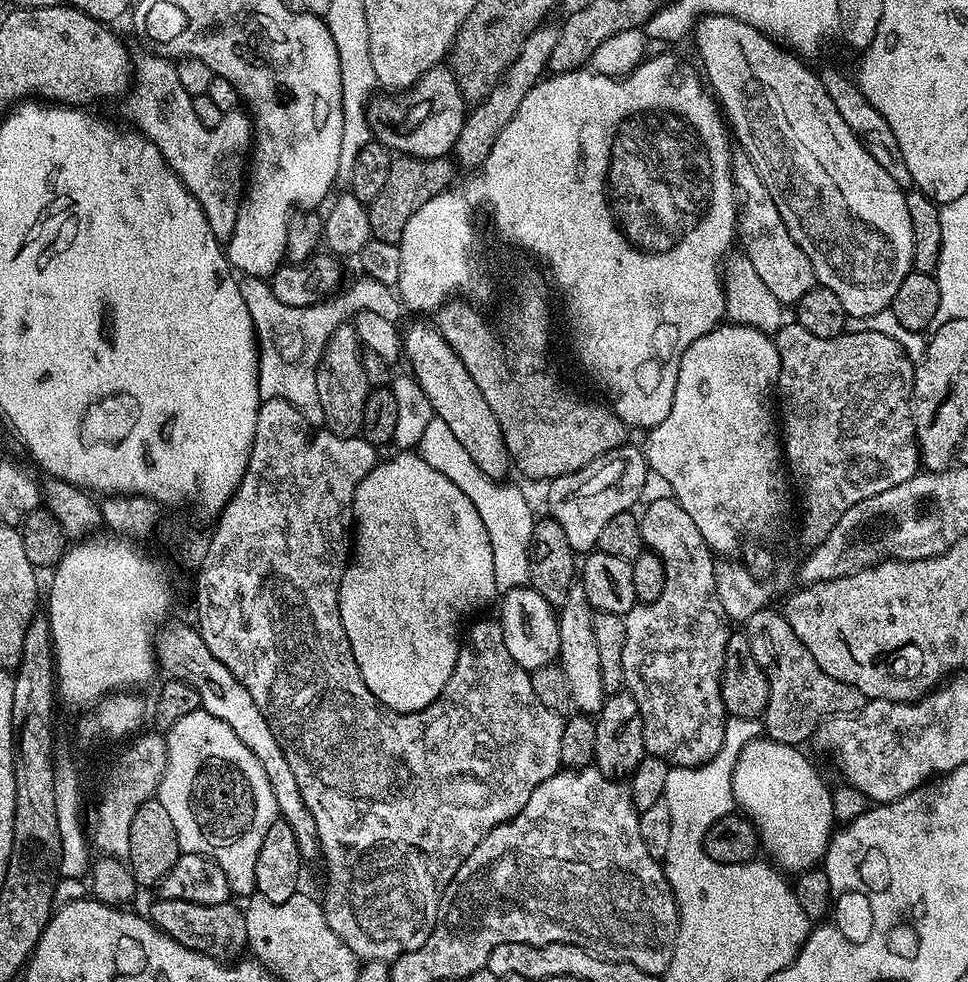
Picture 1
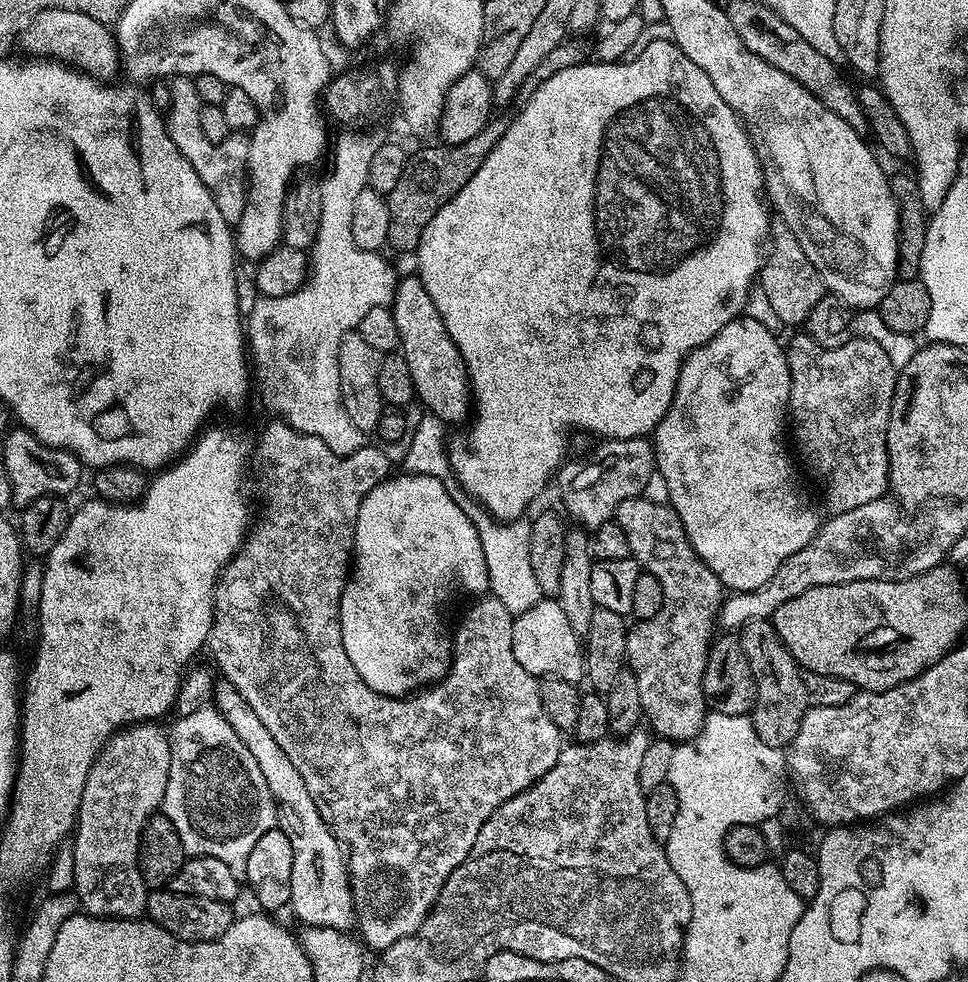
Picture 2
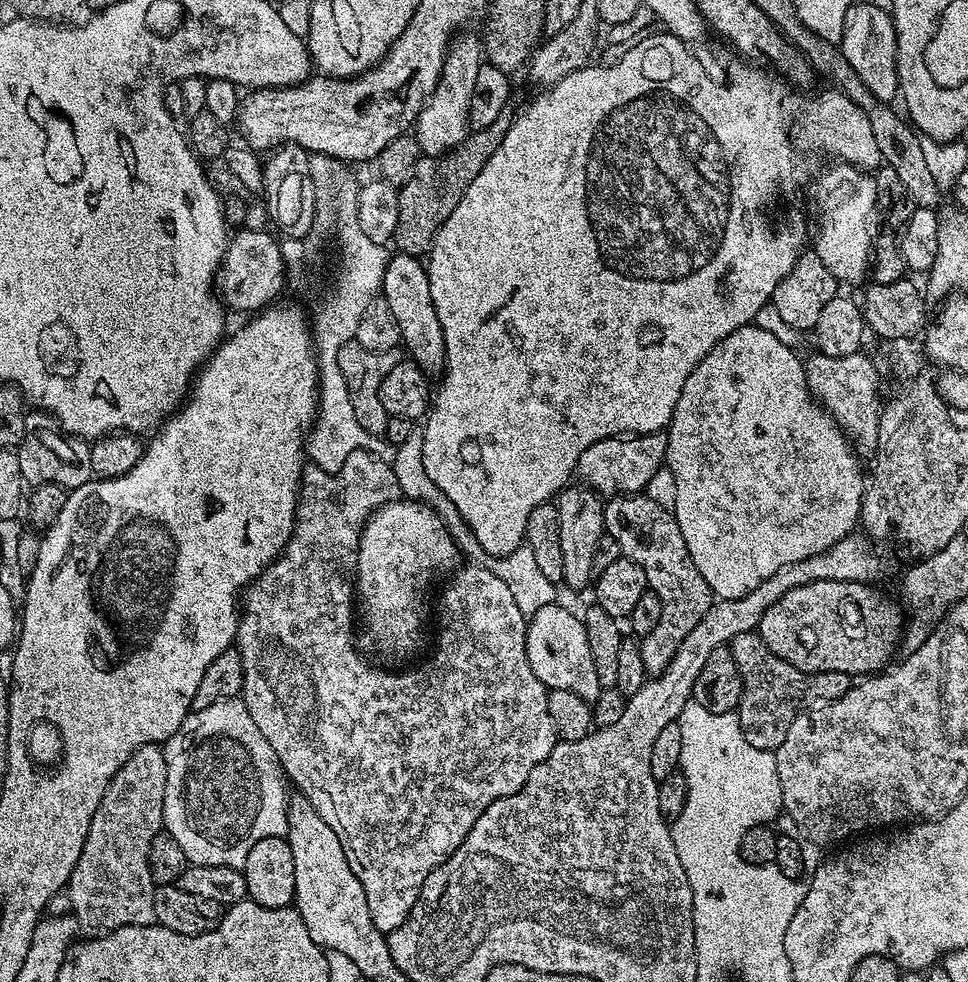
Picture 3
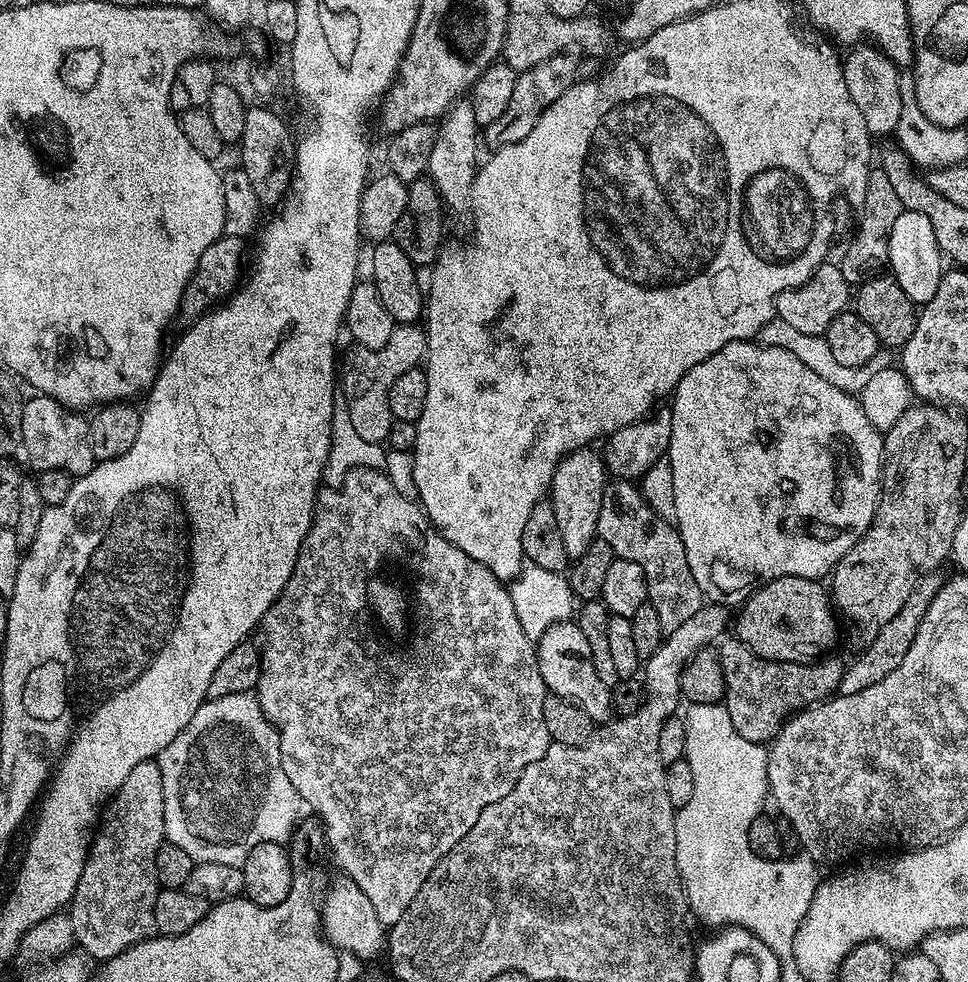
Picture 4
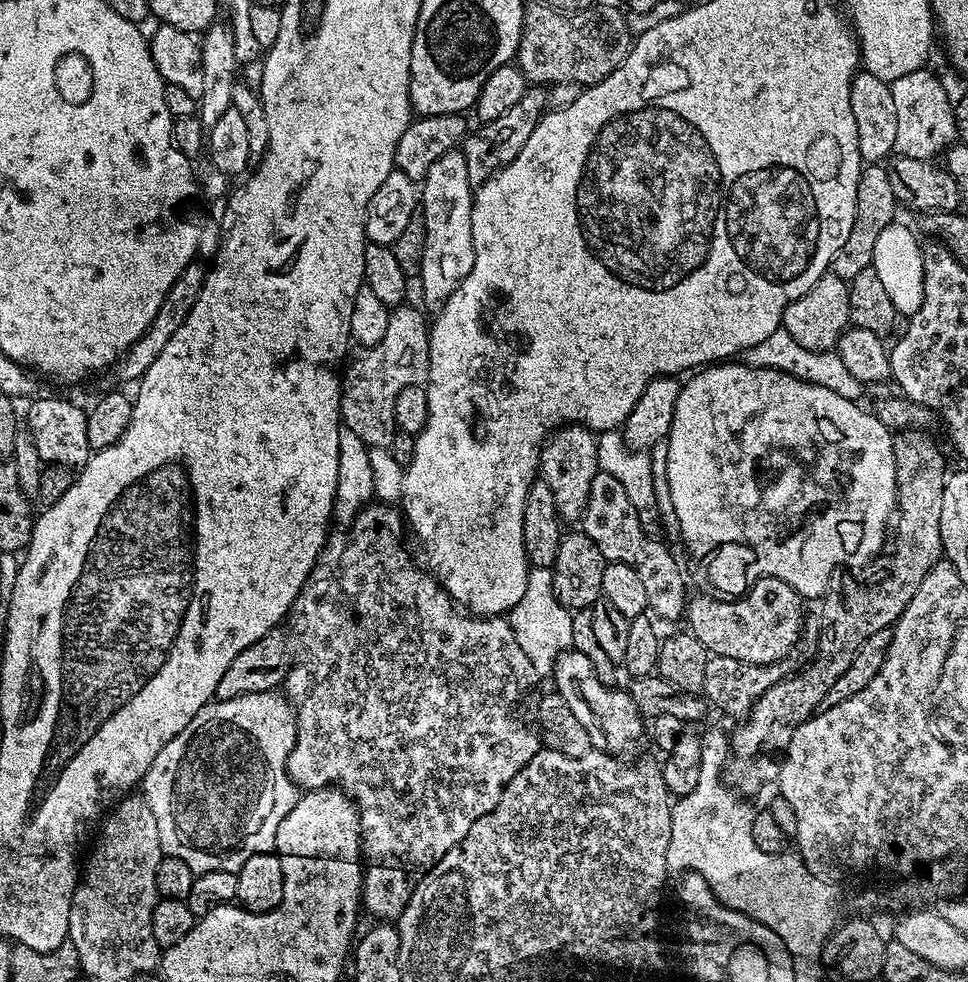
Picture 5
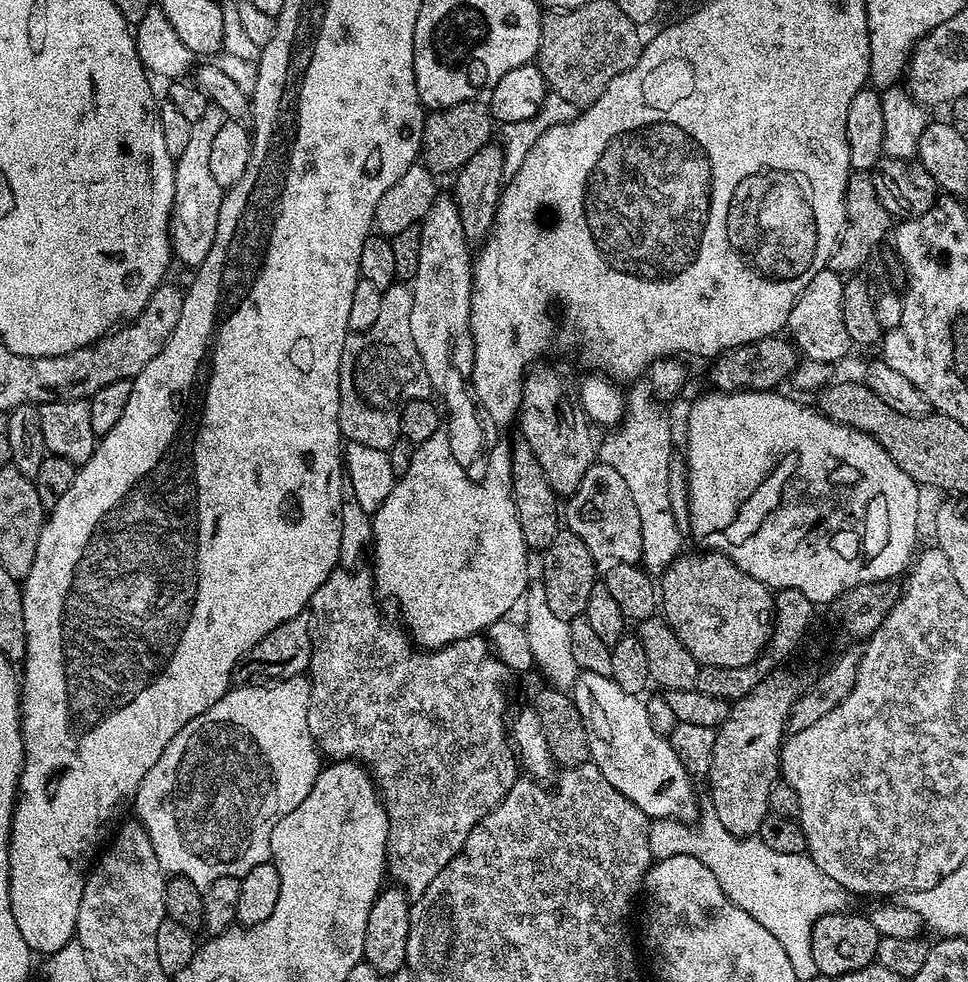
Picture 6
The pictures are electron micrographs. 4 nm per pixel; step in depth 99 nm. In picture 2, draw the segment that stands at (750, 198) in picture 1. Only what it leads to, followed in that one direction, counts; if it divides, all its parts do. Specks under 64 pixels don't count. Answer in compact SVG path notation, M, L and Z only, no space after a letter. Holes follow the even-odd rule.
M782 222L771 225L770 247L760 269L758 288L766 294L766 299L784 326L803 325L810 310L814 310L814 306L818 306L820 299L826 295L824 279L820 277L818 270L814 270L814 262L806 258L806 250L802 250L798 238L794 238L790 226Z

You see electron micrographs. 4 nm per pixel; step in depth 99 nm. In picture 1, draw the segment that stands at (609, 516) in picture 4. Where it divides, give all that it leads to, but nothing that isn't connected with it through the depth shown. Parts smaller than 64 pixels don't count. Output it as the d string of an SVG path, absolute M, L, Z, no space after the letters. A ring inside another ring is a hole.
M675 498L645 503L642 509L644 513L639 513L638 519L644 546L662 558L666 566L666 586L654 602L637 603L636 607L623 615L626 626L626 646L622 649L624 683L638 702L638 710L642 714L645 753L662 758L670 766L693 768L710 762L710 758L714 758L714 754L718 754L722 748L726 713L720 679L730 635L730 621L716 593L717 561L698 526L694 526L690 514L682 510Z

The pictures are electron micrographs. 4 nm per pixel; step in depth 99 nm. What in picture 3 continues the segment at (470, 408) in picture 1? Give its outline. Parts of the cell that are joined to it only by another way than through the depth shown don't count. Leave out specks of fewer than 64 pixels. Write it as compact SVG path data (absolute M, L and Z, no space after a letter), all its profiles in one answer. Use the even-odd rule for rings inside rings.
M405 252L389 255L382 295L386 306L390 306L398 321L400 338L406 352L408 347L407 355L428 377L439 377L444 370L446 338L442 334L442 322L438 322L438 314L434 310L434 298L430 298L428 269L421 257Z

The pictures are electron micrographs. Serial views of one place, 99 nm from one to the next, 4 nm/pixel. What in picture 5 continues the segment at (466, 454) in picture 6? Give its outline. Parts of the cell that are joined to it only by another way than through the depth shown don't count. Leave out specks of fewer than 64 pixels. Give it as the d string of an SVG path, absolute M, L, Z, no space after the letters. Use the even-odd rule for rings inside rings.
M463 151L442 154L422 181L422 215L424 218L424 256L420 260L418 281L424 287L424 300L433 306L444 304L448 295L474 266L472 241L472 198L474 185L466 170Z

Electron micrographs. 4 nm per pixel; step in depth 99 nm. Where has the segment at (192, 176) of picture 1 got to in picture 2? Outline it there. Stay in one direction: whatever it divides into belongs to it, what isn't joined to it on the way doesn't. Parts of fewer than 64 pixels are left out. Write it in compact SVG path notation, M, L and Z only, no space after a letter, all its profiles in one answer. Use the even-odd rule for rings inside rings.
M176 76L171 84L172 97L168 100L168 116L166 115L170 138L174 142L174 146L178 146L178 150L184 155L186 162L190 162L190 166L194 166L194 171L198 174L198 178L202 178L206 190L210 190L222 218L226 218L228 224L235 226L242 218L242 210L246 206L249 188L247 181L249 137L244 134L230 134L220 144L212 144L206 138L206 134L202 134L202 126L198 126L201 103L195 79Z

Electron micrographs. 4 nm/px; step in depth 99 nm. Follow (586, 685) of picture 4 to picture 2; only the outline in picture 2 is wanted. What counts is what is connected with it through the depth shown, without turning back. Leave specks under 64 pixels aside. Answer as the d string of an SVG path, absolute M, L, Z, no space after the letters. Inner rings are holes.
M542 598L525 612L513 619L514 658L529 674L537 678L553 676L562 682L580 686L585 683L584 645L582 637L570 626L566 610L562 610L559 599Z

